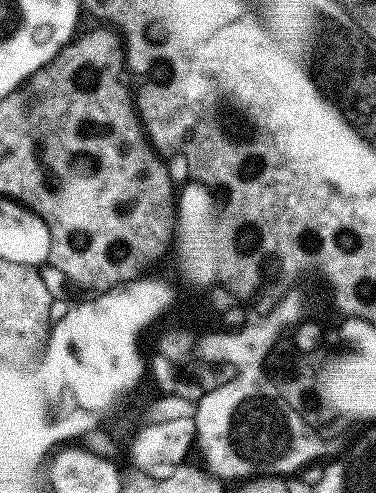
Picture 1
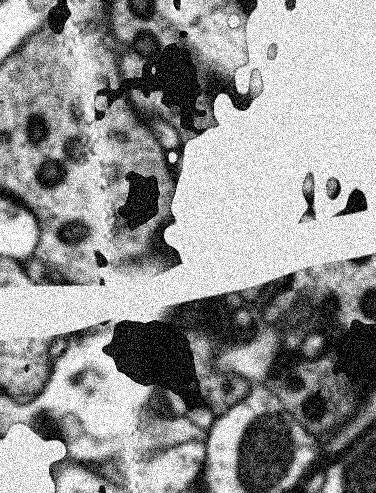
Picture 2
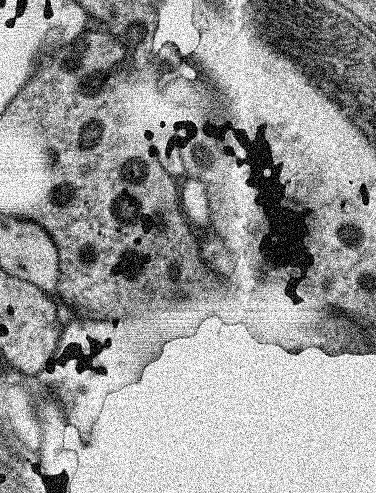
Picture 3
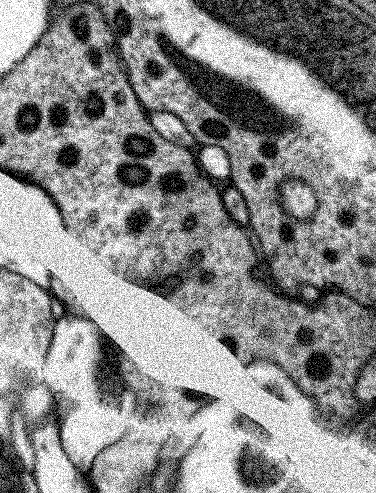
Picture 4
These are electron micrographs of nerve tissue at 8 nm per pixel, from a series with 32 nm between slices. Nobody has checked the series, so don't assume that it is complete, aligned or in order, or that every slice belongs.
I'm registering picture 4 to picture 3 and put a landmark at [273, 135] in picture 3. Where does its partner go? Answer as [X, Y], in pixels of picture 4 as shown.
[288, 127]

